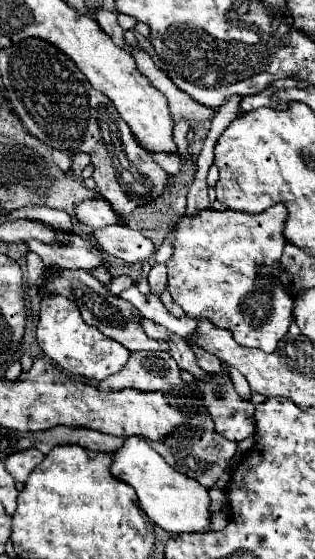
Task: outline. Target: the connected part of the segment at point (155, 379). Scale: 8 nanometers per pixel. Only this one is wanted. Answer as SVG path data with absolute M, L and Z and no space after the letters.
M161 351L131 353L131 359L119 373L99 383L99 389L103 391L120 391L125 388L165 391L165 387L185 387L185 383L173 357Z

